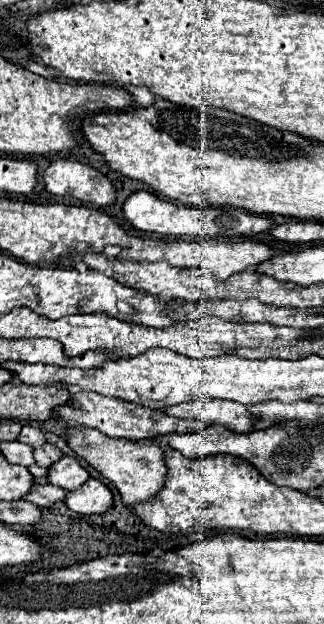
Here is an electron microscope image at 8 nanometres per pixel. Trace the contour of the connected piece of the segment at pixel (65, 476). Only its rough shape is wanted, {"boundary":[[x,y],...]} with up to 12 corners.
{"boundary":[[63,456],[49,468],[49,482],[77,490],[89,472],[73,456]]}

